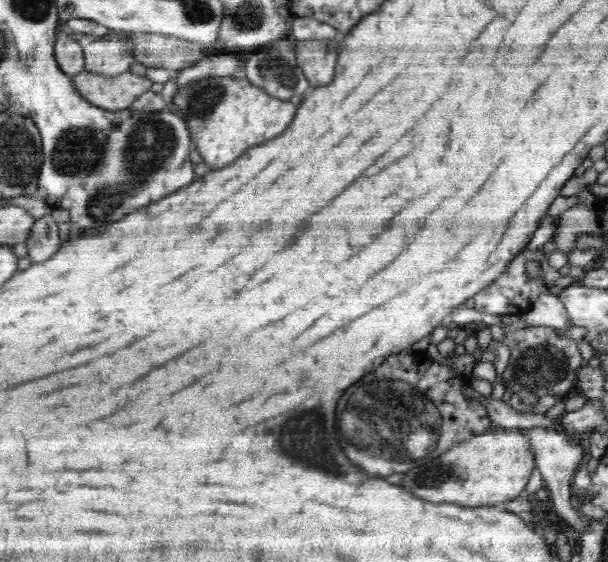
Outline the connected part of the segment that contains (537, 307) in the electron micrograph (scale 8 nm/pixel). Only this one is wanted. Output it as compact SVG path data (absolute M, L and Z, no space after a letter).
M549 293L538 295L538 299L533 302L526 315L522 315L522 318L510 325L502 324L502 328L505 332L513 332L525 328L526 325L553 327L562 331L573 326L572 320L568 320L564 304L560 301L559 296Z

